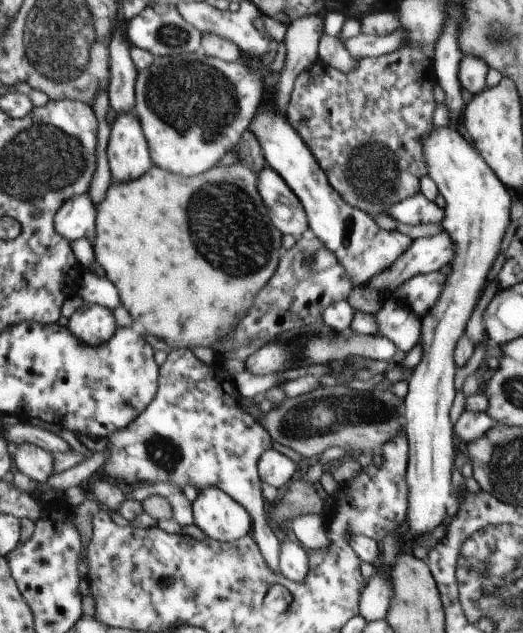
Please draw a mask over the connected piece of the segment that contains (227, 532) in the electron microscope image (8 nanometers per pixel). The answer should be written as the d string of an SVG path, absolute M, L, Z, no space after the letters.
M215 486L200 491L198 498L192 502L195 524L205 533L206 537L218 542L239 540L252 527L247 510L228 494Z

